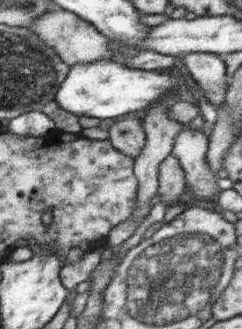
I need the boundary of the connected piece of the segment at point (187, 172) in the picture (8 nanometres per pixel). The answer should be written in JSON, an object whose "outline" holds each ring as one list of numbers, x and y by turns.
{"outline":[[184,124,179,134,174,136,170,154,183,169,186,186,185,192,201,202,209,202,215,192,217,177,212,175,205,162,208,137,202,130,191,130]]}

